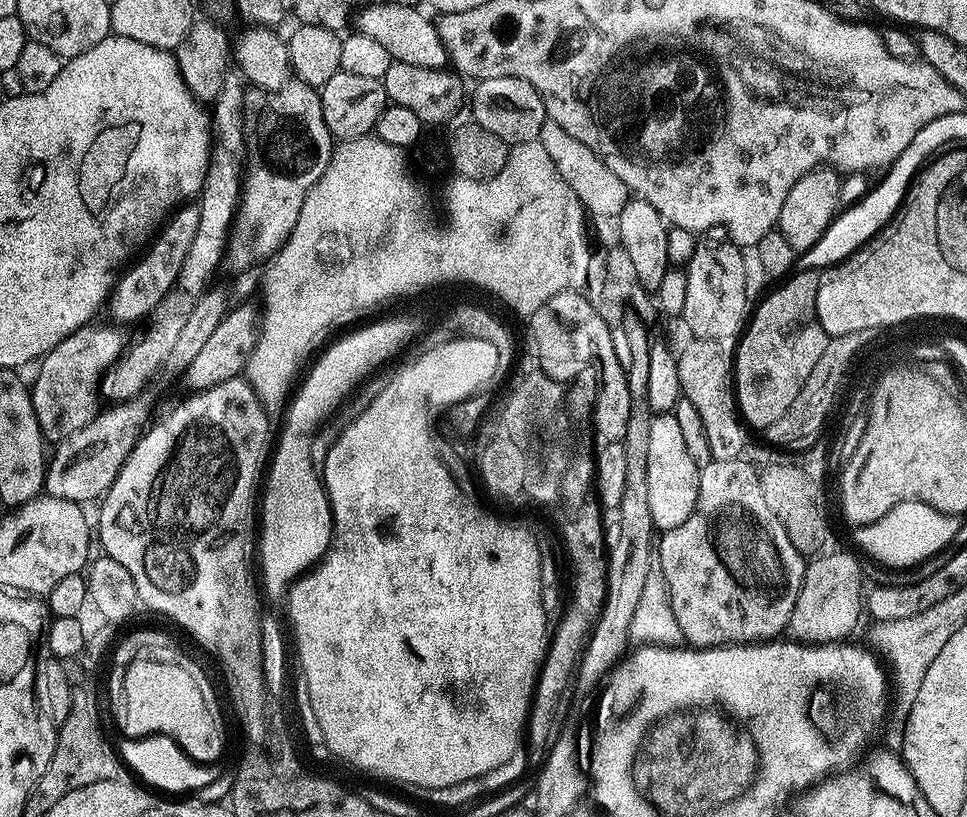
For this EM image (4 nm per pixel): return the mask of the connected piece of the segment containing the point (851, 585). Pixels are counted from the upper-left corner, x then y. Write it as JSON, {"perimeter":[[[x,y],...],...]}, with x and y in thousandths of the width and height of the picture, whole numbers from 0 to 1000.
{"perimeter":[[[853,674],[832,694],[825,737],[821,737],[821,747],[817,752],[817,761],[814,767],[814,772],[819,774],[820,785],[835,788],[859,788],[876,785],[880,780],[877,777],[884,771],[885,763],[889,759],[889,749],[891,754],[891,745],[896,739],[896,714],[893,715],[893,700],[889,696],[890,682],[885,678],[880,681],[877,676],[860,674]]]}

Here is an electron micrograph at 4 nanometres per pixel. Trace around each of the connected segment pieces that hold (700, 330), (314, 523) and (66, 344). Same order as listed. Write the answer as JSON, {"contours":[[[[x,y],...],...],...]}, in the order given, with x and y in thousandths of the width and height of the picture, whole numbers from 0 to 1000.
{"contours":[[[[728,296],[721,297],[717,313],[709,322],[709,332],[711,339],[709,340],[709,375],[705,383],[705,392],[711,395],[711,401],[716,405],[715,410],[722,416],[743,416],[746,419],[756,417],[758,414],[766,410],[767,403],[770,400],[771,393],[776,387],[776,372],[774,377],[774,323],[769,319],[770,310],[766,307],[762,300],[756,296],[750,296],[750,299],[728,299]]],[[[283,548],[275,578],[275,591],[271,597],[271,640],[267,646],[267,690],[273,694],[272,723],[277,723],[281,729],[290,723],[291,728],[307,706],[320,699],[339,674],[339,667],[343,663],[343,618],[339,614],[332,579],[327,578],[322,568],[321,551]]],[[[94,401],[69,411],[40,442],[41,452],[37,455],[37,466],[32,466],[31,476],[35,507],[44,524],[47,540],[68,539],[95,515],[101,504],[99,490],[105,457],[129,430],[130,421],[120,412],[118,403]]]]}

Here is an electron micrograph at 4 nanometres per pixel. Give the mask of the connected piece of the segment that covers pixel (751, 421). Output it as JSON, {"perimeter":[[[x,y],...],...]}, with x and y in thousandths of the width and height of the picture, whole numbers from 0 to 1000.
{"perimeter":[[[827,330],[816,337],[808,353],[802,353],[786,373],[781,373],[767,410],[765,422],[759,426],[759,469],[761,471],[761,493],[765,497],[765,508],[775,525],[791,526],[804,518],[820,496],[821,487],[838,461],[850,432],[853,431],[858,412],[852,408],[852,400],[844,389],[844,366],[848,349],[848,333]]]}

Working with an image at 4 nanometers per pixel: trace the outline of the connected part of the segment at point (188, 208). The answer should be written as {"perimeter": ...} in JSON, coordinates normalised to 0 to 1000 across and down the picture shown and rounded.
{"perimeter":[[[199,247],[183,253],[177,261],[176,268],[166,278],[152,307],[140,319],[142,323],[138,322],[121,341],[110,372],[110,377],[116,381],[118,390],[132,397],[135,392],[147,390],[148,387],[150,390],[160,381],[170,361],[180,350],[180,345],[188,330],[188,321],[192,321],[192,311],[196,311],[196,296],[201,296],[201,286],[205,286],[206,267],[206,253]]]}

